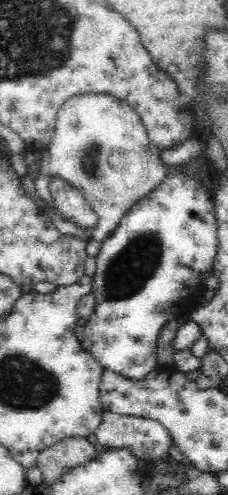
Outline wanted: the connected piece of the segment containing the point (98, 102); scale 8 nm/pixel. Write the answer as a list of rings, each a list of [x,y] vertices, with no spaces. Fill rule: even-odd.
[[[88,93],[64,101],[57,111],[54,138],[41,153],[40,158],[36,158],[39,162],[37,173],[66,180],[82,190],[87,202],[94,208],[97,223],[90,232],[91,238],[96,241],[110,238],[126,212],[170,175],[166,172],[168,165],[163,162],[161,149],[149,139],[139,115],[128,102],[112,95]]]

